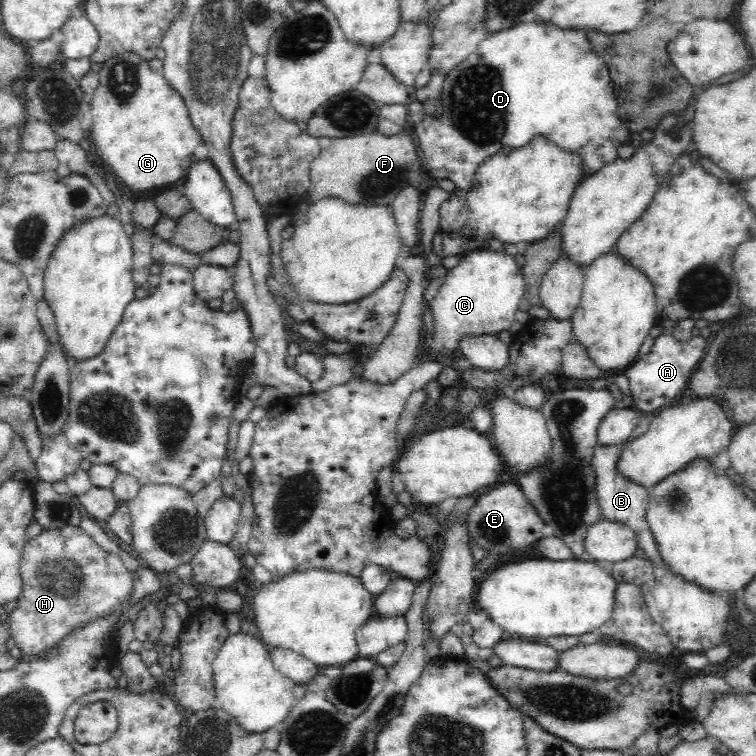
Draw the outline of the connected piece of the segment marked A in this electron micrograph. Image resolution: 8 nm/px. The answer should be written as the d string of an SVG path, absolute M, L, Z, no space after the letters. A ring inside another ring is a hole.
M661 333L657 336L650 352L638 355L636 362L624 370L624 375L630 382L634 409L642 414L654 412L658 408L664 408L676 396L680 396L682 390L689 384L689 377L698 368L700 360L704 358L706 342L707 339L701 335L693 336L686 342L674 338L673 334Z

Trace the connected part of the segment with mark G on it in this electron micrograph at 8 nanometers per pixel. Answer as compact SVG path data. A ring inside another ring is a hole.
M132 52L108 58L98 72L98 88L93 94L89 104L93 118L89 140L93 141L98 156L112 168L123 186L134 194L150 195L150 190L163 191L186 174L194 162L194 150L203 140L193 127L182 97L169 86L163 75L148 65L148 60Z

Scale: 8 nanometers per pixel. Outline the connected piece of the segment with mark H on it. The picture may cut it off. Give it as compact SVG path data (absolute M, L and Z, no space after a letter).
M79 526L44 529L27 540L21 554L19 575L22 592L17 596L17 606L7 615L11 638L23 655L40 655L54 646L77 626L88 624L100 617L116 612L132 592L132 572L116 554L106 552Z

